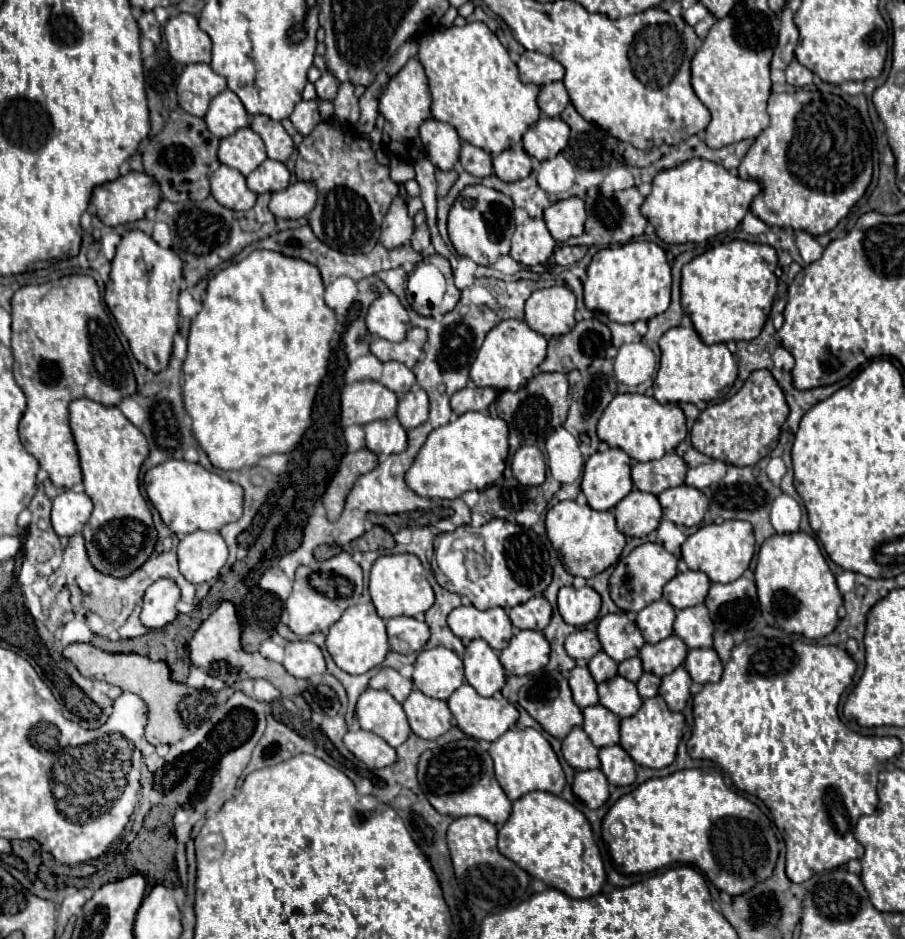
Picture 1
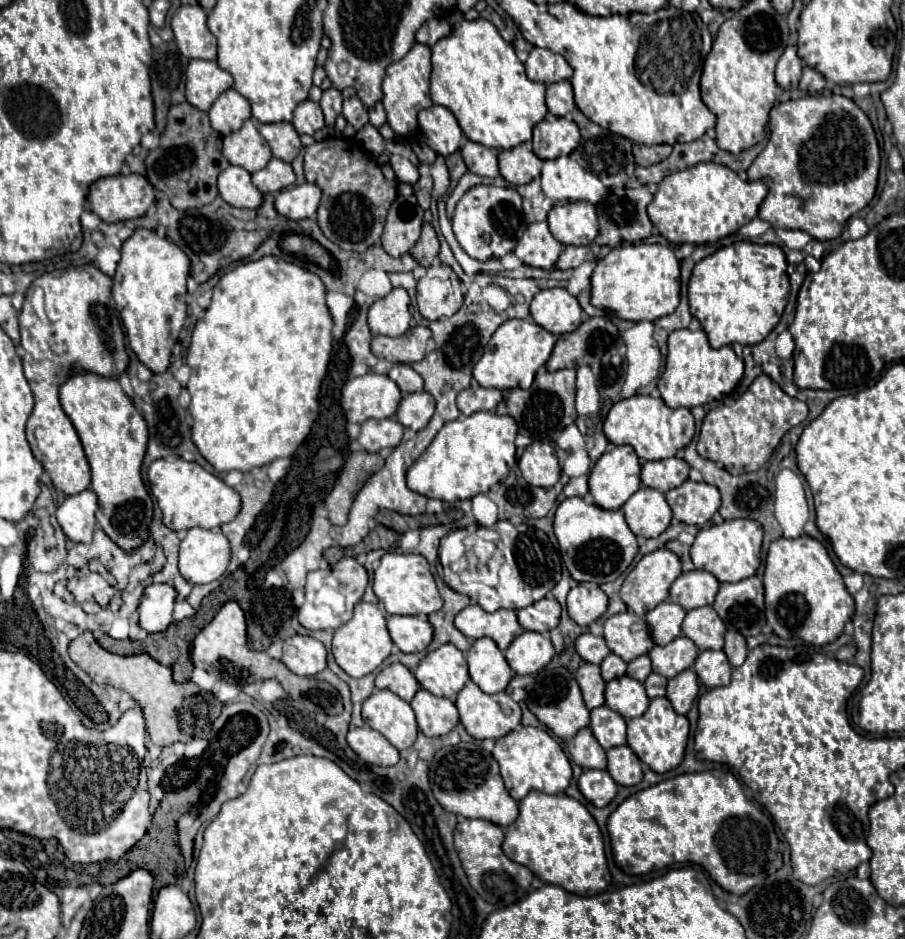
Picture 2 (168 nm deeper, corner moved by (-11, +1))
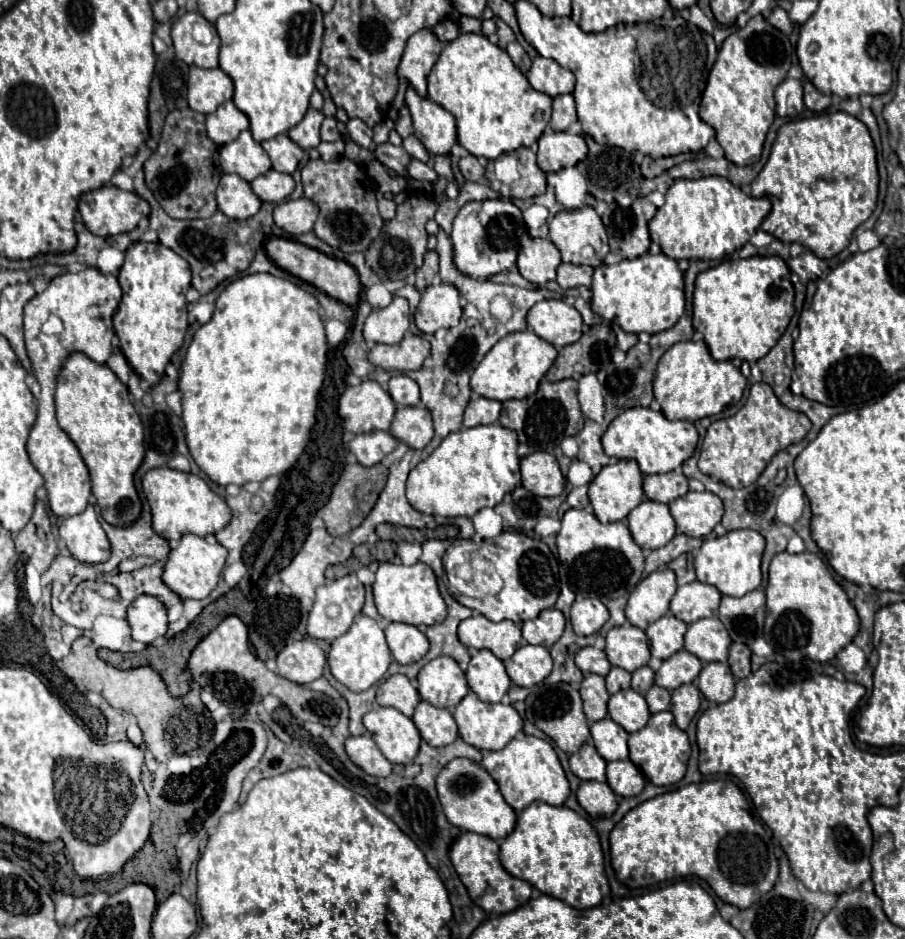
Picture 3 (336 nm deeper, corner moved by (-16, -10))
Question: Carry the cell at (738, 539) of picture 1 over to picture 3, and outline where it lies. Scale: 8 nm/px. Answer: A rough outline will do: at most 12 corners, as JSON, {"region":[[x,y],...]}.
{"region":[[752,529],[704,539],[696,577],[722,595],[758,589],[764,537]]}

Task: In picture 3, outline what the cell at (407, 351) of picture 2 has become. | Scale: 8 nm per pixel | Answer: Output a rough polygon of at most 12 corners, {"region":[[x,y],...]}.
{"region":[[406,333],[396,345],[366,343],[372,365],[386,371],[420,369],[430,343]]}

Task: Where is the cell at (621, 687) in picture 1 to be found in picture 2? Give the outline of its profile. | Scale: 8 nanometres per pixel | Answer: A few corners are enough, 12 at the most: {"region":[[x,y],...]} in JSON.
{"region":[[639,680],[607,684],[605,704],[625,720],[645,714],[649,696]]}

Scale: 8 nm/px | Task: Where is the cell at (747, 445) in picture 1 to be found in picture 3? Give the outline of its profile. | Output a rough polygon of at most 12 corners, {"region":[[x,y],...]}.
{"region":[[766,383],[708,427],[698,469],[752,485],[810,419]]}

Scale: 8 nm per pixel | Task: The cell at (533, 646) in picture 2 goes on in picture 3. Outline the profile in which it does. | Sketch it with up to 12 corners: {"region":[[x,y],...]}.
{"region":[[524,645],[504,661],[514,685],[532,687],[552,671],[546,647]]}

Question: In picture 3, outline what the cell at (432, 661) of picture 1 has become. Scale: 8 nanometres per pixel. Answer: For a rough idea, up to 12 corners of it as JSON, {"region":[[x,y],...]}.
{"region":[[436,657],[418,673],[418,693],[452,709],[468,693],[452,657]]}

